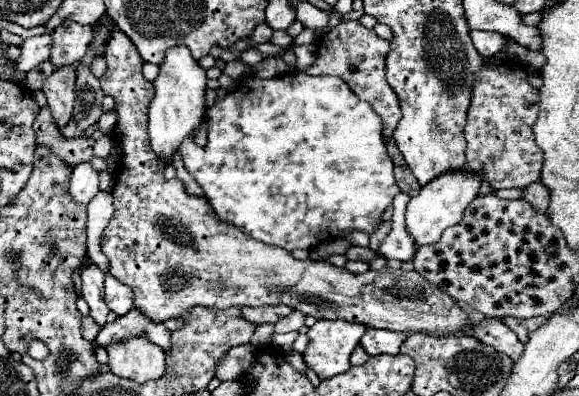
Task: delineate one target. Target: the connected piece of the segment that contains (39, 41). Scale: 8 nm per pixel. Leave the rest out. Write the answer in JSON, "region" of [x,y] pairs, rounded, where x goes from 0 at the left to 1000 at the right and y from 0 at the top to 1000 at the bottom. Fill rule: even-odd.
{"region":[[[73,86],[73,91],[41,101],[35,121],[35,146],[28,152],[28,182],[31,187],[52,182],[59,167],[79,157],[83,136],[86,136],[86,86]]]}

